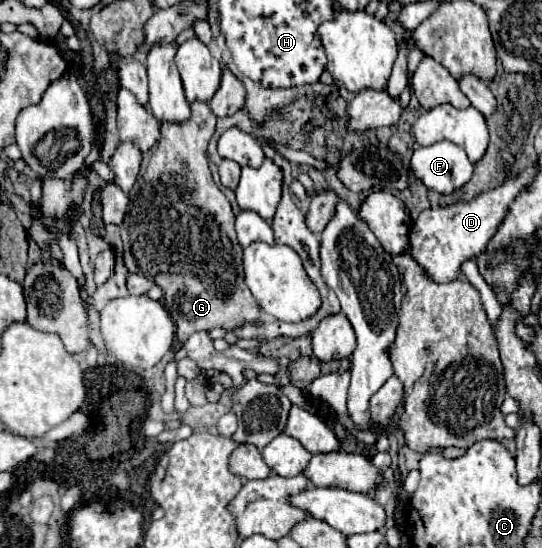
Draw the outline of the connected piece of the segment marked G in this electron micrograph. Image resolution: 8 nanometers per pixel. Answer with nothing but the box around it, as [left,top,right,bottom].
[121,102,261,342]

